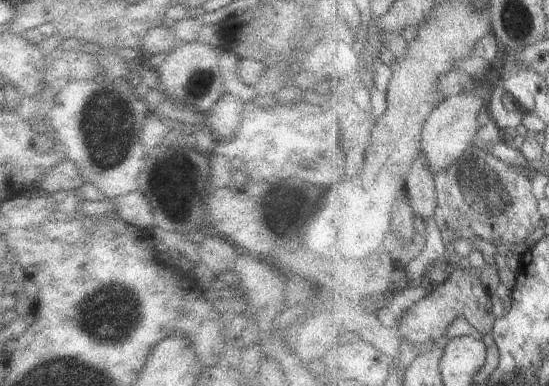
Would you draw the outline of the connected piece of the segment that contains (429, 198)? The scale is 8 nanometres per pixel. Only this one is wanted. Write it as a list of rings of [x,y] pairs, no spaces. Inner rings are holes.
[[[421,150],[408,177],[406,191],[411,197],[410,205],[412,205],[414,213],[421,216],[423,220],[428,217],[434,219],[439,207],[437,184],[435,174],[428,166],[427,156]]]

